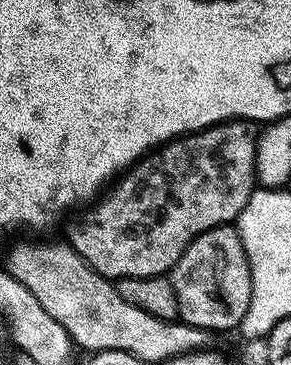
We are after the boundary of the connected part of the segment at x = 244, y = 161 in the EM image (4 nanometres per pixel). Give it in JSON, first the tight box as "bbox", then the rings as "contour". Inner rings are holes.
{"bbox":[67,121,258,281],"contour":[[[247,121],[222,123],[219,127],[211,127],[208,131],[198,132],[197,135],[185,135],[182,139],[174,139],[172,142],[164,144],[163,147],[153,151],[151,155],[145,155],[135,167],[129,167],[123,175],[115,180],[114,186],[103,198],[93,202],[91,206],[83,212],[85,215],[82,216],[81,219],[73,221],[72,228],[68,231],[69,237],[67,236],[70,240],[71,247],[78,252],[99,275],[103,275],[105,279],[119,281],[122,279],[167,276],[178,265],[178,261],[184,256],[189,245],[198,237],[202,237],[207,231],[214,230],[215,227],[227,227],[235,224],[237,220],[239,220],[241,213],[246,209],[252,195],[258,190],[258,176],[256,174],[257,146],[257,128]]]}

